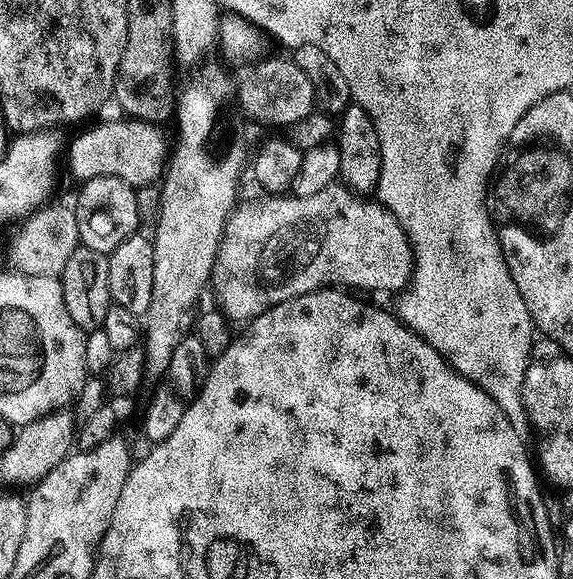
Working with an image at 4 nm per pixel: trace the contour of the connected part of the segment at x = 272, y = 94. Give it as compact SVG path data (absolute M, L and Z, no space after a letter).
M264 57L258 63L252 63L247 72L239 79L239 107L255 123L264 123L267 127L289 129L292 124L309 117L317 104L309 77L295 64L294 58L270 59Z

